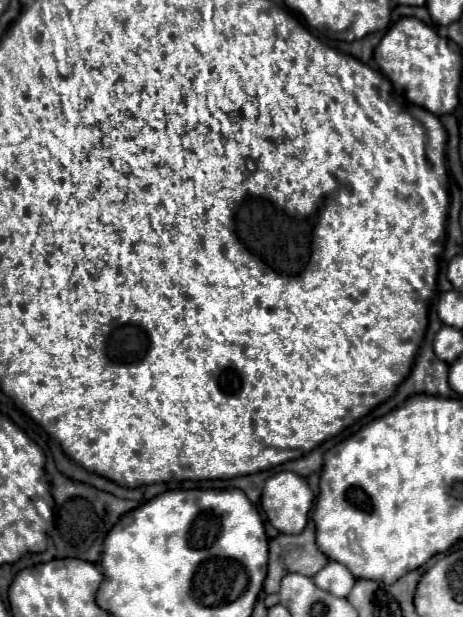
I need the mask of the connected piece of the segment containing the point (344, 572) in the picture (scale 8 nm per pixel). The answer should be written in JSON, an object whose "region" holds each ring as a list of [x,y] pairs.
{"region":[[[328,561],[328,565],[324,569],[320,569],[320,573],[314,575],[314,583],[336,595],[336,597],[346,597],[352,589],[352,585],[356,583],[354,575],[348,571],[348,567],[344,567],[342,563],[336,563],[336,561]]]}

